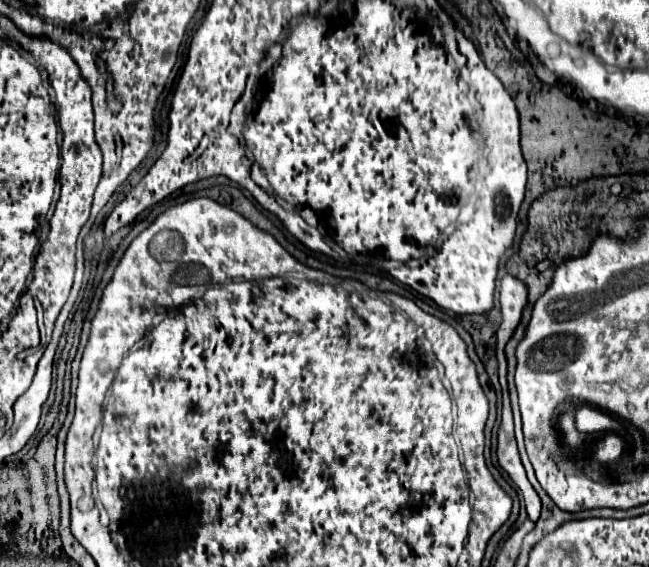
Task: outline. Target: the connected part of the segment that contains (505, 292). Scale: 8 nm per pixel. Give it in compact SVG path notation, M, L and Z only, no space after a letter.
M512 275L502 277L502 293L500 293L500 313L502 321L496 331L496 359L498 359L498 371L506 373L506 359L504 359L504 345L512 337L522 309L526 305L526 287L522 281L514 279Z

